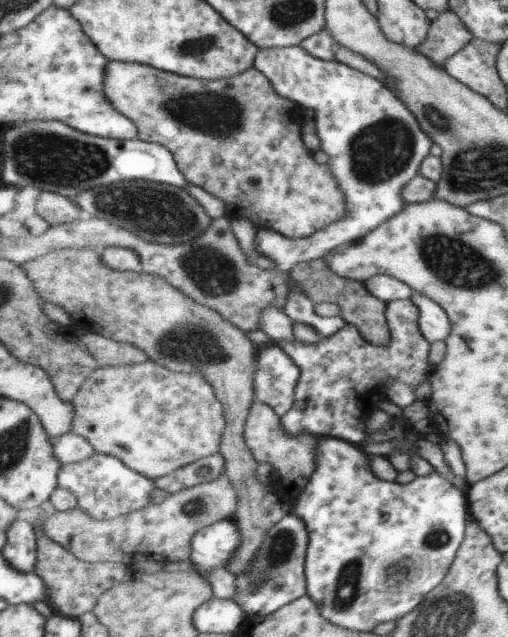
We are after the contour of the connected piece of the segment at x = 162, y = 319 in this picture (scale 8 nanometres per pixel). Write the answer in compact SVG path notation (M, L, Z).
M76 248L53 251L45 256L24 263L30 277L37 284L37 290L50 303L64 308L78 323L90 327L90 330L106 337L118 340L124 347L138 346L151 357L154 363L166 366L176 372L200 372L215 387L217 396L223 403L228 423L223 435L221 451L227 459L226 476L238 493L238 511L235 519L243 529L243 544L231 561L228 569L237 576L244 574L254 577L254 565L257 563L265 542L265 535L286 515L292 505L291 497L279 497L272 488L264 487L258 480L256 470L261 466L245 436L250 410L257 399L257 373L259 370L259 348L241 327L226 319L217 309L196 301L184 291L174 287L161 275L146 271L122 271L110 267L103 258L103 253L94 248Z

